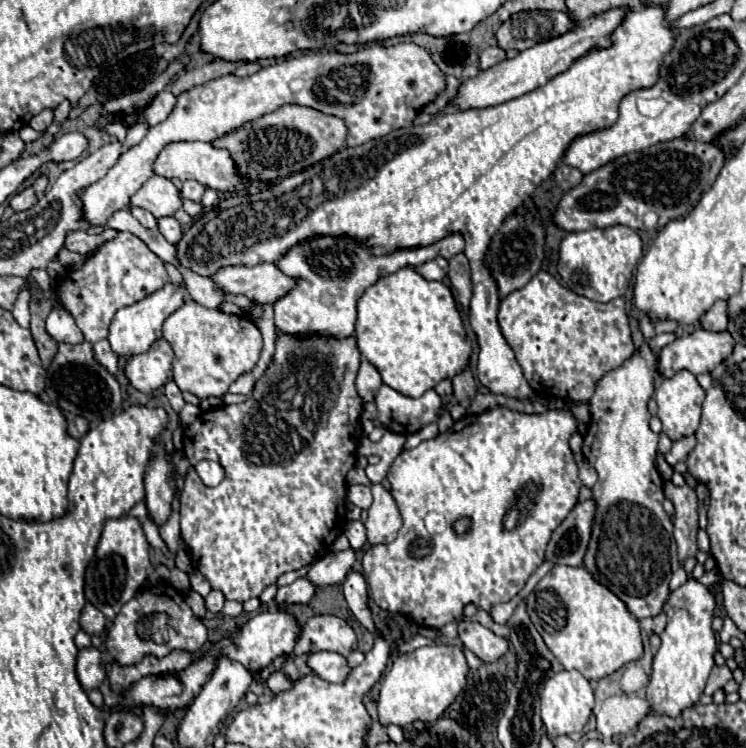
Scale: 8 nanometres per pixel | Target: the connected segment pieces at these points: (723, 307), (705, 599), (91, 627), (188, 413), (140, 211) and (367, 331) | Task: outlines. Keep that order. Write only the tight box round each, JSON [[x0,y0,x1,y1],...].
[[702,300,728,332],[646,578,716,716],[80,604,106,634],[180,404,200,426],[130,208,156,230],[356,266,472,398]]

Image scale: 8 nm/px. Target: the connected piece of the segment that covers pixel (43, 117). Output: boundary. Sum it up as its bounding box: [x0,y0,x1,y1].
[30,110,54,130]

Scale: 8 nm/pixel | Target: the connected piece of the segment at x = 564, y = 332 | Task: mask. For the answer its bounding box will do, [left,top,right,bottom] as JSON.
[498,272,636,402]

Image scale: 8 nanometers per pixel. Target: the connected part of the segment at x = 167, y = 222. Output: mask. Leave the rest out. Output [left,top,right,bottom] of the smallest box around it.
[158,216,182,244]

